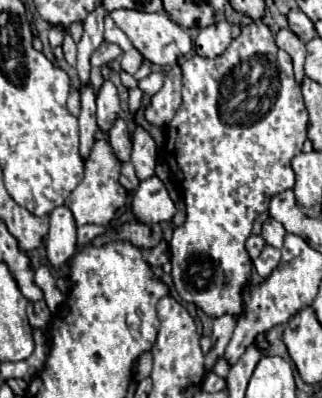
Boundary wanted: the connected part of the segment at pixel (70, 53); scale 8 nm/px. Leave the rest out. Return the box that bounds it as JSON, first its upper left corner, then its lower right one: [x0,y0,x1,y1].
[62,33,76,65]

